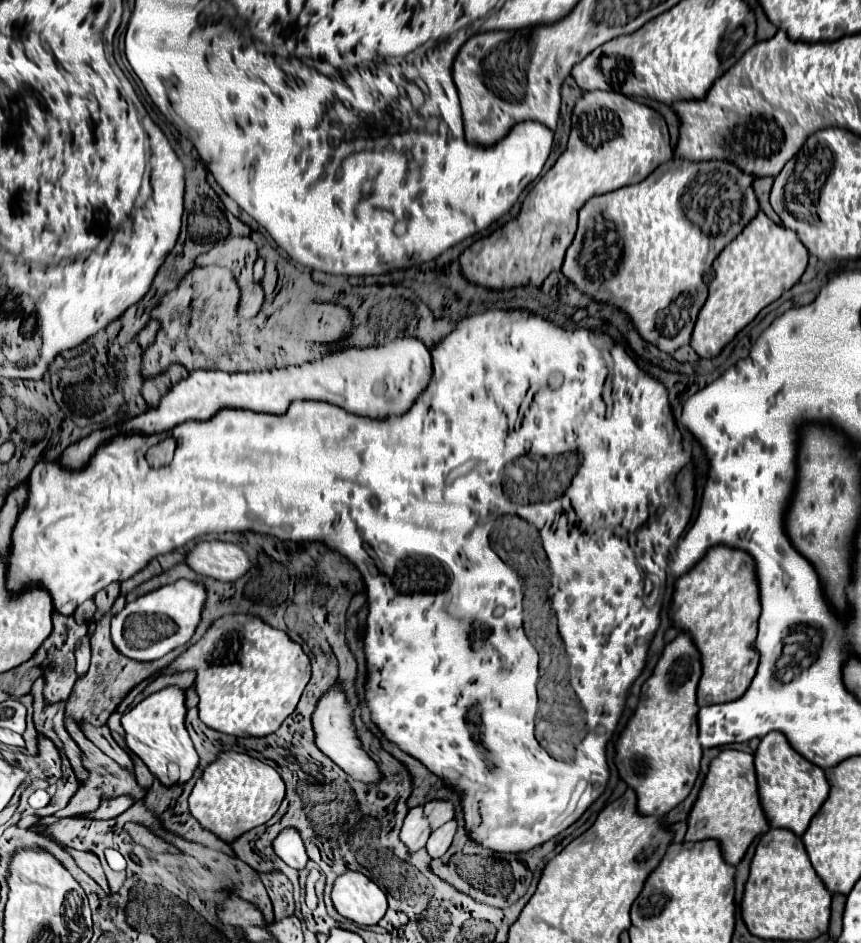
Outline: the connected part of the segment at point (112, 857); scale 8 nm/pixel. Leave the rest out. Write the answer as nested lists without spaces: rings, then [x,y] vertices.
[[[106,850],[104,854],[106,854],[106,862],[108,862],[108,866],[110,866],[112,870],[116,870],[116,872],[126,872],[126,858],[124,858],[120,852],[116,852],[116,850]]]

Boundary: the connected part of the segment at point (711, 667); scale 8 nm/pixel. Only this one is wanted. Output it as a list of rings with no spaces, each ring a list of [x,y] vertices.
[[[718,544],[676,582],[670,616],[676,626],[690,632],[702,652],[702,678],[698,684],[698,706],[738,700],[758,668],[754,640],[760,618],[760,588],[754,558],[744,550]]]

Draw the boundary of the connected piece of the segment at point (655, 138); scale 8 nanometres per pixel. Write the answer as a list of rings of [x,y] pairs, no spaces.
[[[586,92],[574,106],[566,152],[528,192],[514,220],[462,252],[462,274],[496,290],[542,284],[550,272],[562,268],[566,250],[576,234],[578,210],[592,196],[642,182],[656,166],[670,158],[674,158],[674,150],[670,146],[668,124],[660,112],[620,92]]]

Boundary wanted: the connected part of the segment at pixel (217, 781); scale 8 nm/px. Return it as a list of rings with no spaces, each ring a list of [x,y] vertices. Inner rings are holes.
[[[222,752],[218,758],[204,768],[200,780],[188,798],[192,816],[214,832],[224,842],[232,842],[244,832],[266,824],[280,808],[286,796],[286,786],[280,774],[266,762],[240,752]]]

